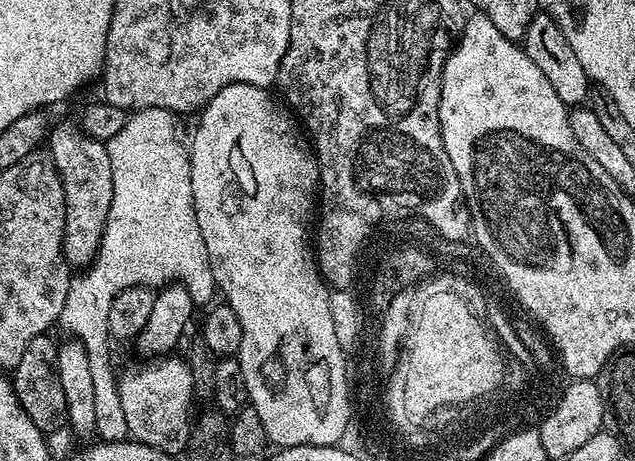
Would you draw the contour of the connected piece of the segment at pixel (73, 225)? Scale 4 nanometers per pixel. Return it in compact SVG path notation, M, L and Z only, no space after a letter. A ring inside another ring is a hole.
M63 122L49 130L49 157L55 161L61 184L65 188L65 236L63 255L68 265L85 268L99 250L105 224L113 213L113 164L109 164L106 145L83 130L82 125Z

